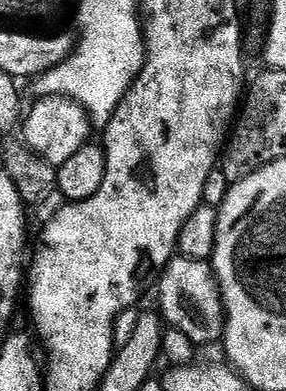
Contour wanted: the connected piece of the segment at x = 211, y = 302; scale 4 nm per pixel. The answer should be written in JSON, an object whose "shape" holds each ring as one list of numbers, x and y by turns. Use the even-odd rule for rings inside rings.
{"shape":[[174,257,159,272,159,279,158,311,171,330,186,333,193,345,223,340,226,322,224,297,220,294,220,285,216,282,216,272,212,270,211,262]]}

